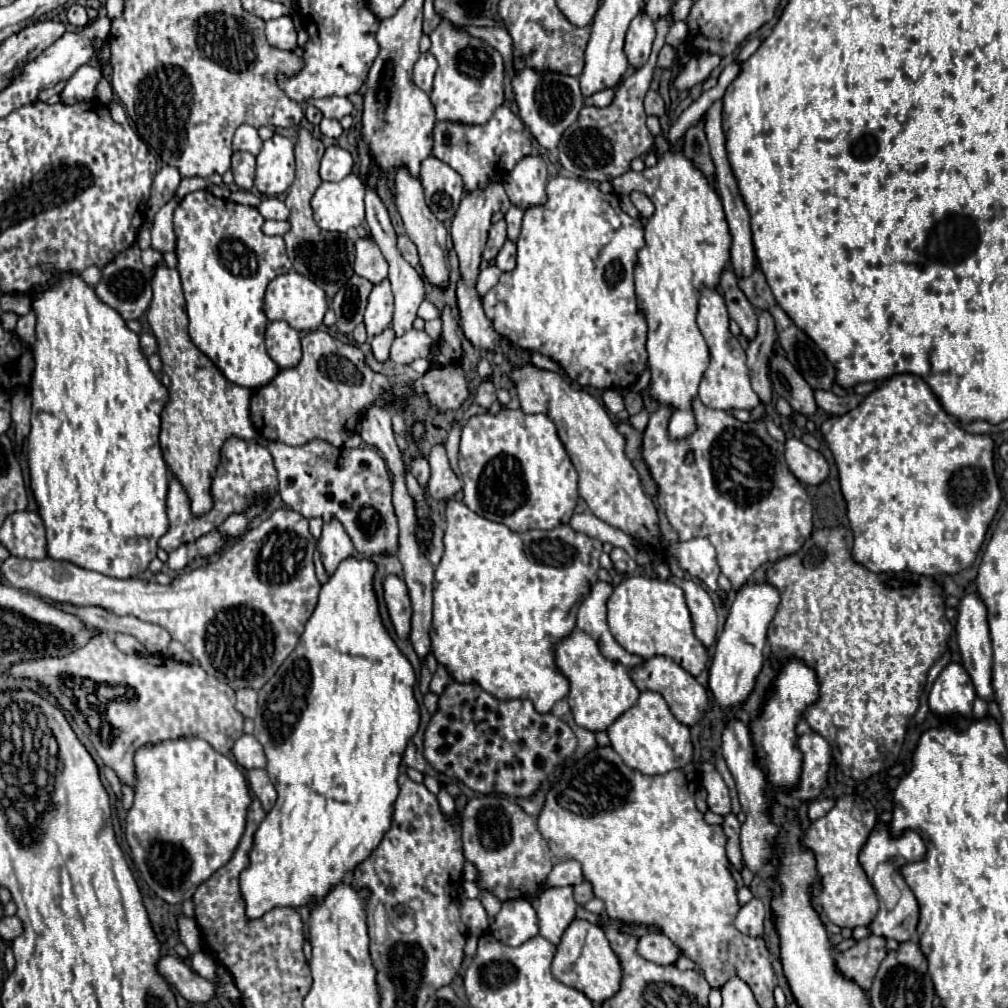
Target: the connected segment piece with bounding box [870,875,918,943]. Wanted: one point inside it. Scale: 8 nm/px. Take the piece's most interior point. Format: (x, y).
(899, 923)

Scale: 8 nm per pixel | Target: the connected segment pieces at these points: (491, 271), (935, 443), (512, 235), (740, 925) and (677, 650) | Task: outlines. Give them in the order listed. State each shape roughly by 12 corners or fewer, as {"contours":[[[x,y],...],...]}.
{"contours":[[[488,265],[476,283],[478,293],[486,293],[502,275],[496,265]],[[900,373],[822,423],[852,557],[958,573],[994,441]],[[512,207],[506,213],[508,239],[518,241],[524,211]],[[752,899],[736,915],[736,929],[764,933],[762,901]],[[630,577],[608,599],[614,639],[698,677],[708,653],[682,589]]]}

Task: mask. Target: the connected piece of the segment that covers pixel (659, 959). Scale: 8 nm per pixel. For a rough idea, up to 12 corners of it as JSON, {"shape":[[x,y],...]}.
{"shape":[[662,933],[638,939],[638,955],[672,965],[680,949]]}

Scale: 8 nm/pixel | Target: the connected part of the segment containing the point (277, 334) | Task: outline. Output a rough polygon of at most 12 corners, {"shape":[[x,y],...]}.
{"shape":[[286,321],[266,327],[266,351],[280,369],[302,359],[300,335]]}

